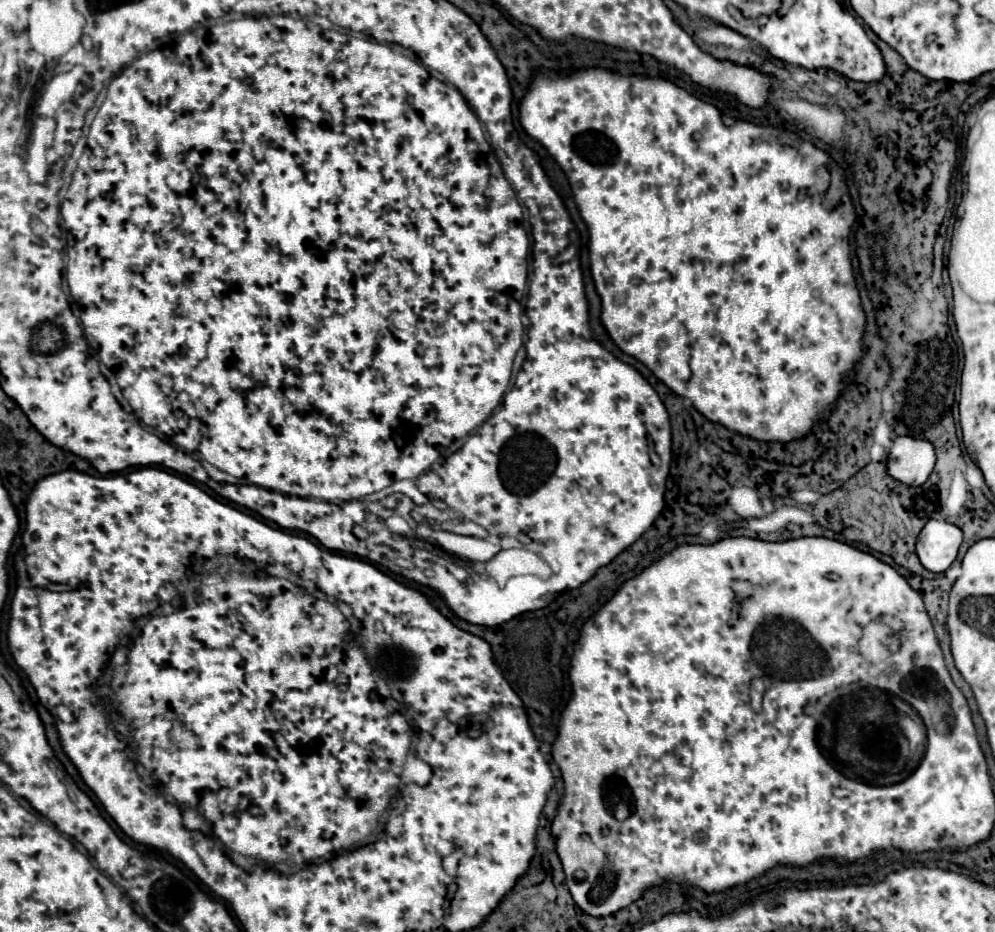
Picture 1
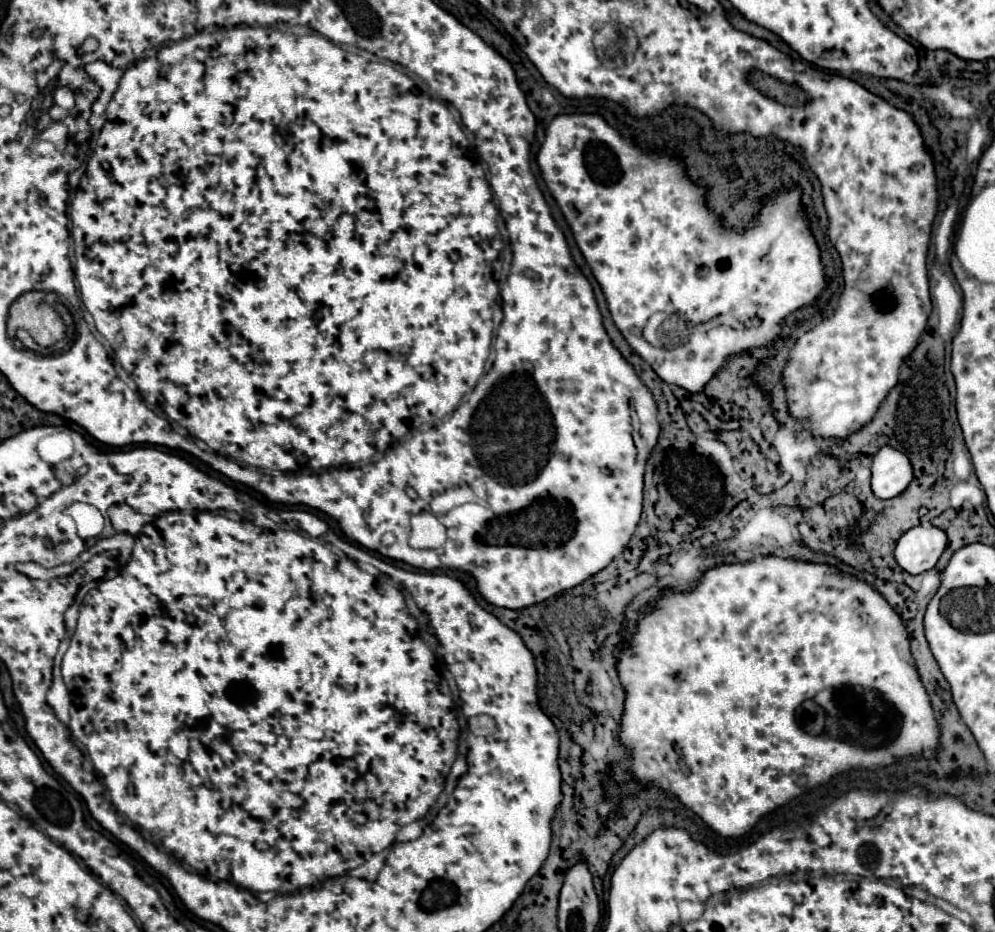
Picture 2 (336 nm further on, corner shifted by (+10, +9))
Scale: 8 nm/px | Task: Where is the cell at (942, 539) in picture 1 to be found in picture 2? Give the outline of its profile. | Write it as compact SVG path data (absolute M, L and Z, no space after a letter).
M918 525L908 529L896 543L894 557L910 575L932 569L946 549L946 533L934 525Z

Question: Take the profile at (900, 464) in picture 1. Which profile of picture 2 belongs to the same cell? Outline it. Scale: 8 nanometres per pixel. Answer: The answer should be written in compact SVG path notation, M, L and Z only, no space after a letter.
M884 445L872 461L872 491L880 499L892 499L900 495L912 481L912 465L904 453Z

